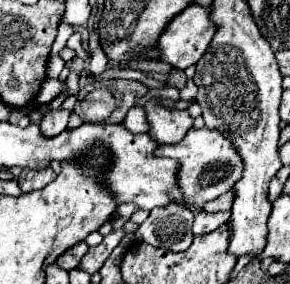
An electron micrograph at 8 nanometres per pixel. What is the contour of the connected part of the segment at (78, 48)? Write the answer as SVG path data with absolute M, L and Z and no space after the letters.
M74 32L71 37L68 39L67 47L71 48L74 50L77 54L78 57L86 60L90 57L90 54L86 52L82 46L82 39L81 35L78 32Z

